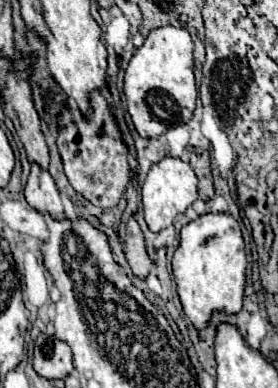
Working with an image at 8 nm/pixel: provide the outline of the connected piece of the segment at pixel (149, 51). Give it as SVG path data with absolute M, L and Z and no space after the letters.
M155 28L145 38L143 46L137 48L125 72L123 92L127 96L127 112L143 138L157 138L169 128L191 120L197 102L193 70L193 40L185 28Z

